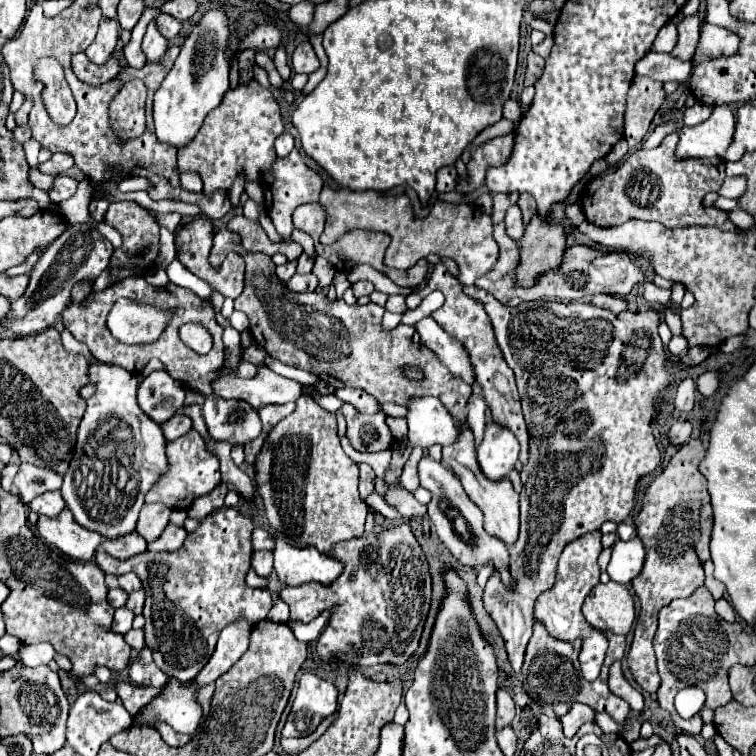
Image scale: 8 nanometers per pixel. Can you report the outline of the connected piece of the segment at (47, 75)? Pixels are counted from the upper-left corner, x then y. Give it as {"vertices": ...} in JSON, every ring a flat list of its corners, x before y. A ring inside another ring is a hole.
{"vertices":[[39,58,37,80,45,84,45,110,59,126,67,126,75,116,75,100,65,82,63,70,55,58]]}

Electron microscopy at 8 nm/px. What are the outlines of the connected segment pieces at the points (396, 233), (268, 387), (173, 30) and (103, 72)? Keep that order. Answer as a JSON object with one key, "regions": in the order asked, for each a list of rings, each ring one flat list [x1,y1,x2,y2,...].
{"regions":[[[331,186,323,188,319,202,325,206,329,216,325,234,321,236,323,244,333,244,351,228,385,232,391,236,391,246,385,252,387,266,409,270,427,254,437,254,441,258,445,256,455,260,459,268,457,280,461,282,461,286,471,286,479,276,489,272,499,258,499,246,493,240,491,216,487,216,473,204,435,202,425,218,415,218,411,202,405,194,385,196,381,192,353,192,347,188]],[[257,364,257,376,251,380,243,378,215,378,213,392,223,400,245,400,253,408,267,404,295,402,305,392,305,384,273,374,265,364]],[[161,12,157,14,157,28,165,38,175,38,179,34,181,26,183,24,179,20,175,20,175,18,167,16,167,14,161,14]],[[79,52,73,56,71,60,71,68,75,72,75,76,85,82,85,84,91,84,91,86,99,86,99,84,105,84,109,82,111,78,115,78,119,74,119,64,115,58,109,58,105,64,97,66,93,64,85,52]]]}

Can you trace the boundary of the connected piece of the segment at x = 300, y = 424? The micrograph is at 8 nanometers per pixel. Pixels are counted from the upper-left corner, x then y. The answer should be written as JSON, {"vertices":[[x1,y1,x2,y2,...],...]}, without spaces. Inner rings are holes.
{"vertices":[[301,396,297,408,291,416,283,418,271,434,255,462,255,488,263,500,269,524,285,534,287,538,299,542,301,546,315,546,319,552,331,552,337,542,363,536,367,506,359,496,359,466,343,452,337,436,335,414,321,408,313,398]]}

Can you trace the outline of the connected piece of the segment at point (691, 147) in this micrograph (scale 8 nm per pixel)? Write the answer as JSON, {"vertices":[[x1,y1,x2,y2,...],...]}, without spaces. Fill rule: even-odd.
{"vertices":[[715,106,709,120,697,126,683,126,679,132,675,158,709,158,725,156,735,130,733,112,727,106]]}

